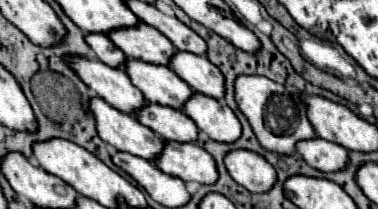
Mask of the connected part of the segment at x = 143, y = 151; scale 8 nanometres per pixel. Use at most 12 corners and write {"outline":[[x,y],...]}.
{"outline":[[92,95],[102,141],[152,161],[162,137]]}

